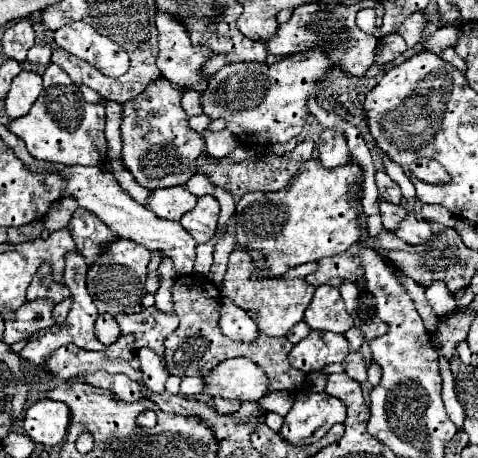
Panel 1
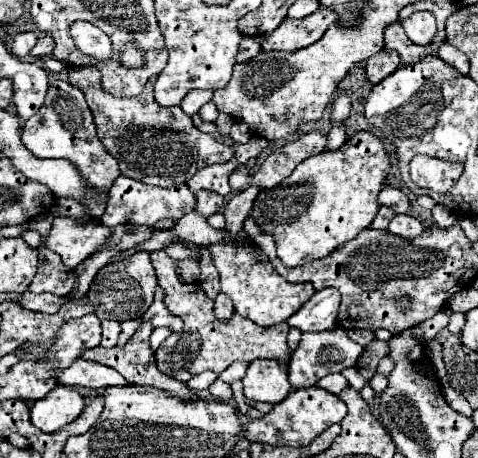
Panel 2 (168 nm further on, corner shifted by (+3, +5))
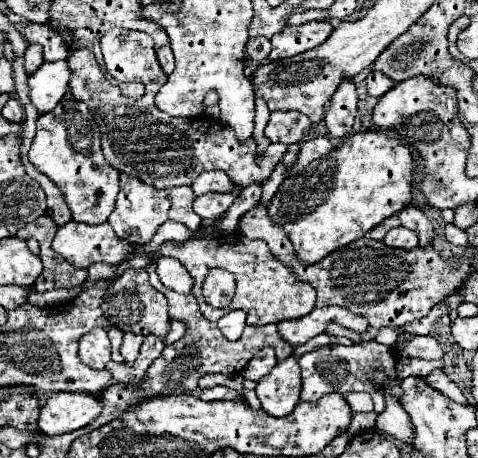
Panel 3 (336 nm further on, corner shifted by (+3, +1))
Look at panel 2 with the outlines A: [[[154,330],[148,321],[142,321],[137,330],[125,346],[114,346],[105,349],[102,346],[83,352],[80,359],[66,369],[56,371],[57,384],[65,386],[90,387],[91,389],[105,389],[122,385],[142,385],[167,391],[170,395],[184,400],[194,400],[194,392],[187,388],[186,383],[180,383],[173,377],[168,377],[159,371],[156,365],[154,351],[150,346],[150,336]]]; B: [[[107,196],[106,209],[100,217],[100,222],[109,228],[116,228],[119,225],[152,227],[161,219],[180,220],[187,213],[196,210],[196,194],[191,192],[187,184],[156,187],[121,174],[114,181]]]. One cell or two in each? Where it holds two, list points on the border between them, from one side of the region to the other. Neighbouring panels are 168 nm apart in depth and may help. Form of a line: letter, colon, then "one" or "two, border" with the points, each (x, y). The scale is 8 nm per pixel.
A: two, border (81, 358), (111, 366), (122, 376), (126, 383)
B: one

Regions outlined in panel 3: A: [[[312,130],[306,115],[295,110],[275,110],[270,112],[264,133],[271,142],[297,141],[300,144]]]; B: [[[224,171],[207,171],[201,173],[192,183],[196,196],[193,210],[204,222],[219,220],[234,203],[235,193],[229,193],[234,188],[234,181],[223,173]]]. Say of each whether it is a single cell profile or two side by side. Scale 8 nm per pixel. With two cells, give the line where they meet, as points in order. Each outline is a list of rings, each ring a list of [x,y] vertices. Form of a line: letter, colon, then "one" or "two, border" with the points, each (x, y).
A: one
B: two, border (228, 193), (209, 192), (196, 197)

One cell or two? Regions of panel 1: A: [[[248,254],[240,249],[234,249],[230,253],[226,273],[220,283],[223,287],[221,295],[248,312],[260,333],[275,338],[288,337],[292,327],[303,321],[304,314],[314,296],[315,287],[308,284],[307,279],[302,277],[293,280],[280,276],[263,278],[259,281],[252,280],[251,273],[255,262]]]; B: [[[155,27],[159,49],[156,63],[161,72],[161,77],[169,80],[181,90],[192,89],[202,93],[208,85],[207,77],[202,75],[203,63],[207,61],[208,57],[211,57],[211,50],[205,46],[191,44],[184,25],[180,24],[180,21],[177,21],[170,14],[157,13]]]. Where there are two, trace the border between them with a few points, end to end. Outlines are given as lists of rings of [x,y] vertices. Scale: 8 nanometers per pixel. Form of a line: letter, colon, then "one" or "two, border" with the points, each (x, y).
A: one
B: one

